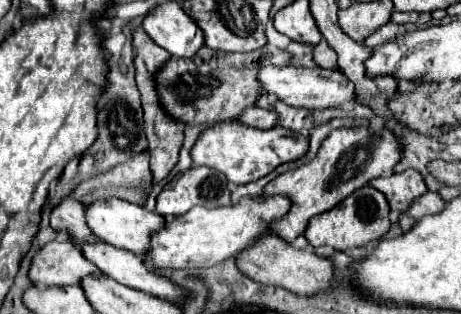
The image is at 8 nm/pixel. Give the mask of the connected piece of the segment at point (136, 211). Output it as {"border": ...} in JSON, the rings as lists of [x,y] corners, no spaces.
{"border":[[[108,197],[108,199],[98,199],[98,201],[88,205],[86,223],[100,241],[110,243],[110,245],[120,247],[120,249],[128,249],[128,251],[132,251],[136,255],[144,255],[146,249],[148,249],[148,243],[150,243],[150,233],[164,227],[164,217],[154,215],[146,207],[128,203],[124,199]]]}

